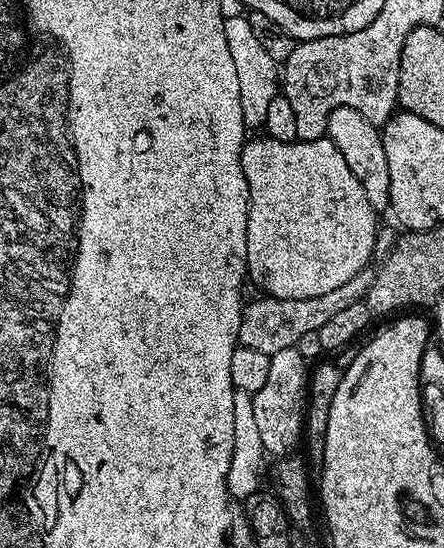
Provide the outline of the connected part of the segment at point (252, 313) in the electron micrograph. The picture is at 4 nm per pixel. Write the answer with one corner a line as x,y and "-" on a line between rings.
368,267
357,271
357,275
353,275
353,279
349,279
349,283
341,283
341,287
337,287
337,291
329,291
329,295
317,295
317,299
290,301
289,299
259,295
256,301
248,300
244,304
241,315
238,344
253,347
253,351
265,351
270,354
294,349
303,336
318,333
319,328
332,315
337,315
337,311
349,307
349,303
364,300
374,278
375,269

